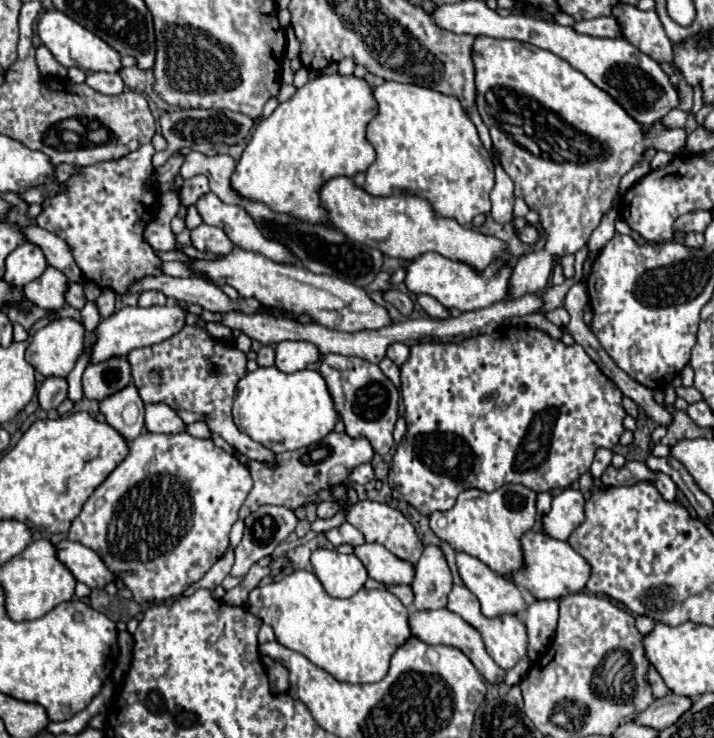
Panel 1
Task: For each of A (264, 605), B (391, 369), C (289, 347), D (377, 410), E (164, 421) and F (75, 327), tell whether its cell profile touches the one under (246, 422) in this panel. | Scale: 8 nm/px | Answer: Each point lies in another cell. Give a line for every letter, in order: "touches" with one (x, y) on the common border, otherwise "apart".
A: apart
B: apart
C: touches (289, 372)
D: touches (329, 392)
E: apart
F: apart

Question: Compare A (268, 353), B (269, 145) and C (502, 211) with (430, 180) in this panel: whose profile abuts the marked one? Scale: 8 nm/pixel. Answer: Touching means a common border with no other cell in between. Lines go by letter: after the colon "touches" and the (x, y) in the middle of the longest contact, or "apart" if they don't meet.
A: apart
B: touches (366, 131)
C: touches (491, 189)

